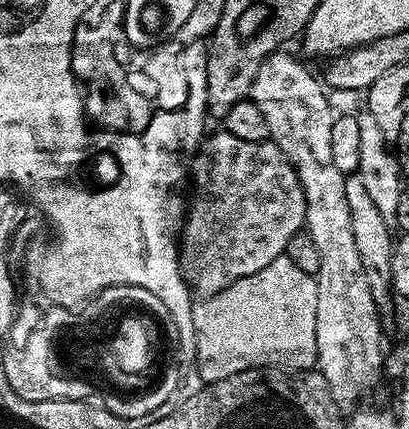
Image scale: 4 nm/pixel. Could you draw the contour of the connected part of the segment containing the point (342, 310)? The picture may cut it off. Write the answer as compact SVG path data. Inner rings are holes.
M287 49L274 51L257 77L253 77L249 98L261 109L265 125L269 125L270 142L276 143L293 165L301 181L301 189L307 202L307 221L305 231L311 235L317 245L320 268L315 274L317 285L317 370L329 381L329 393L337 401L340 409L356 406L375 386L383 375L383 323L373 293L369 293L369 284L365 278L365 269L361 265L361 256L353 238L353 224L349 221L349 204L345 202L345 177L337 164L333 162L333 149L329 146L329 136L333 133L333 121L336 116L331 112L331 103L324 84L315 80L315 75L307 71L302 58L294 59Z

